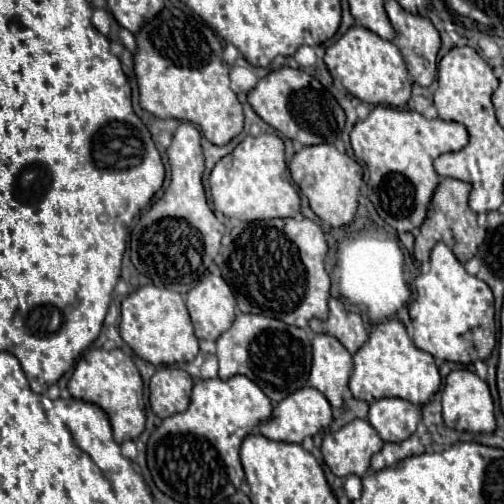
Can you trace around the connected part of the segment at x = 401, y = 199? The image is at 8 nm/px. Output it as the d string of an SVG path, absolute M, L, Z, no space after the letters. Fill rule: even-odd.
M377 105L367 119L357 121L351 131L355 157L369 169L369 199L381 219L399 233L417 229L427 215L427 205L439 183L433 161L443 153L463 149L467 141L469 135L461 123L425 119L417 111L383 105Z

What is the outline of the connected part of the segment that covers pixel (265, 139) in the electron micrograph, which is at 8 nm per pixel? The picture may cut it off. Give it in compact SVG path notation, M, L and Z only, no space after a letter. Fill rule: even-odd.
M261 133L257 137L247 135L229 155L217 161L209 175L211 199L215 211L223 213L225 217L237 217L241 221L257 221L257 219L275 219L275 217L297 217L299 215L299 193L287 179L287 165L285 165L285 145L273 133Z

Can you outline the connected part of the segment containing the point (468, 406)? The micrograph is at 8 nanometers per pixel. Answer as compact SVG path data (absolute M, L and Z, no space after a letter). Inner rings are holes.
M455 369L447 375L443 387L443 421L447 427L471 433L491 433L495 431L493 399L485 381L481 381L473 371Z

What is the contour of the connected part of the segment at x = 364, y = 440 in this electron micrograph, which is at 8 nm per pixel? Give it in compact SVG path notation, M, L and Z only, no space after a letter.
M353 419L339 431L329 431L323 437L321 453L329 469L337 477L351 473L363 475L369 469L371 457L383 447L383 439L371 429L367 419Z

